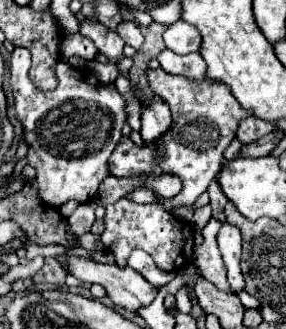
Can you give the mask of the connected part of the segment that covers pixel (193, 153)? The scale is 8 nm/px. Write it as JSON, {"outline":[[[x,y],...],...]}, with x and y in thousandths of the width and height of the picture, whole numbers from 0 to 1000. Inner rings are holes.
{"outline":[[[510,210],[510,234],[524,252],[524,271],[552,283],[601,337],[601,386],[573,422],[524,435],[476,441],[462,422],[427,416],[420,441],[385,471],[385,532],[399,538],[483,538],[497,526],[594,526],[622,532],[636,544],[636,581],[608,605],[556,605],[587,641],[622,623],[671,623],[699,587],[727,574],[741,544],[776,508],[783,489],[783,453],[804,441],[804,429],[825,416],[832,368],[874,356],[881,343],[867,331],[846,331],[832,307],[818,307],[804,271],[769,252],[706,246],[699,258],[664,252],[643,234],[587,228],[566,210]]]}

